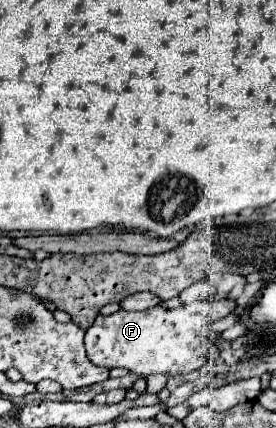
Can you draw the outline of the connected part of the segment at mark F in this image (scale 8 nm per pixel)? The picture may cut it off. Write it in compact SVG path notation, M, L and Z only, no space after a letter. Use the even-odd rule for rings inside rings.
M207 299L207 301L195 301L191 305L179 305L177 309L165 309L161 303L153 309L145 311L125 311L119 309L113 315L97 315L95 323L85 333L85 347L87 355L95 365L113 369L113 367L125 367L137 375L143 375L147 379L147 393L159 393L167 383L169 375L177 373L189 373L193 369L203 367L209 359L215 359L219 355L217 351L217 333L211 331L211 323L217 319L227 317L235 309L235 303L231 299Z

